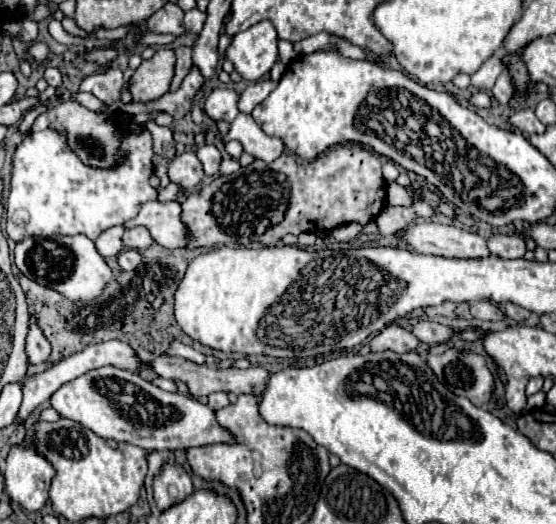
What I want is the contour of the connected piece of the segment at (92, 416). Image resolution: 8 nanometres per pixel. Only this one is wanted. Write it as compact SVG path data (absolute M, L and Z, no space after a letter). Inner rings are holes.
M100 367L88 371L86 375L62 385L52 395L50 403L62 417L82 423L98 437L126 441L148 451L182 451L190 447L236 443L236 437L218 425L216 413L208 405L194 397L162 391L160 387L142 379L138 373L118 367ZM166 407L172 409L170 417L164 415Z

